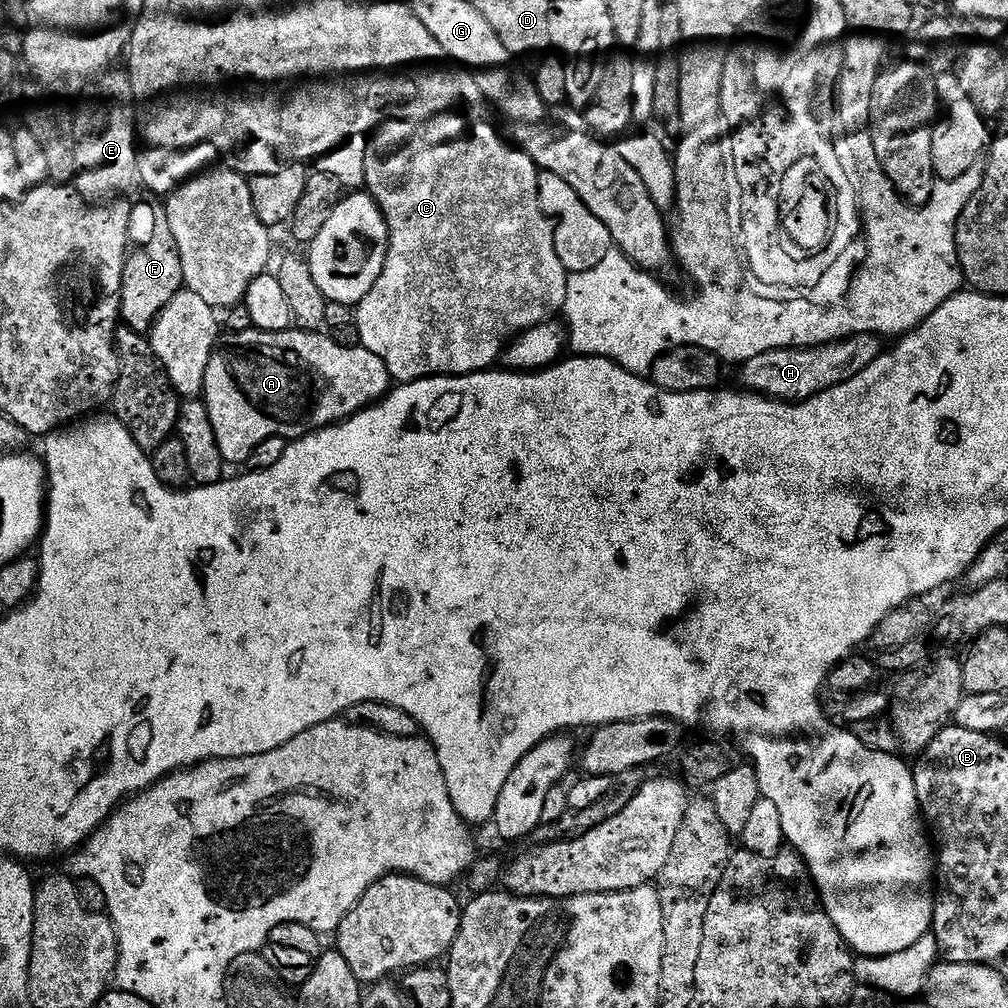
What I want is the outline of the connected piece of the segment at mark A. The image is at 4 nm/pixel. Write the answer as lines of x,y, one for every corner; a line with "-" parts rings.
253,330
233,332
227,338
229,340
225,339
210,358
202,399
210,410
210,426
214,426
214,438
218,438
218,450
222,450
222,458
228,466
247,465
250,454
259,444
266,442
266,438
283,436
291,442
348,420
363,408
370,408
383,400
394,384
378,354
370,354
370,350
362,346
338,346
328,334

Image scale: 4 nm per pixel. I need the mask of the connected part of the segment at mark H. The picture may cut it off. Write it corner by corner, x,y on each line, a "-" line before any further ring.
861,334
837,339
835,344
818,344
814,348
775,348
758,358
750,358
739,365
740,380
745,389
757,396
768,396
772,400
799,402
822,394
850,378
862,374
870,362
874,362
882,351
881,337

